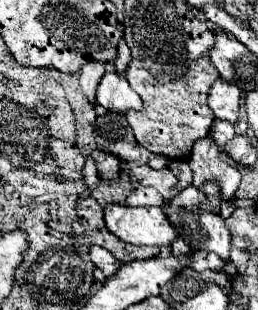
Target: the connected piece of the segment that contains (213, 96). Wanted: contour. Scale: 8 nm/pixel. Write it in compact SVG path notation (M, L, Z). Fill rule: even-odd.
M220 78L212 84L208 94L208 106L218 120L228 120L230 124L238 122L238 104L240 104L240 88Z

